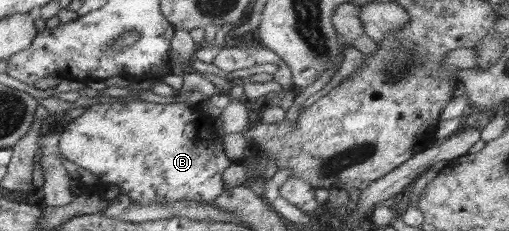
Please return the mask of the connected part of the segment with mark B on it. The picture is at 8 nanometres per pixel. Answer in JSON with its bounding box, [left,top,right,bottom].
[59,99,233,206]

